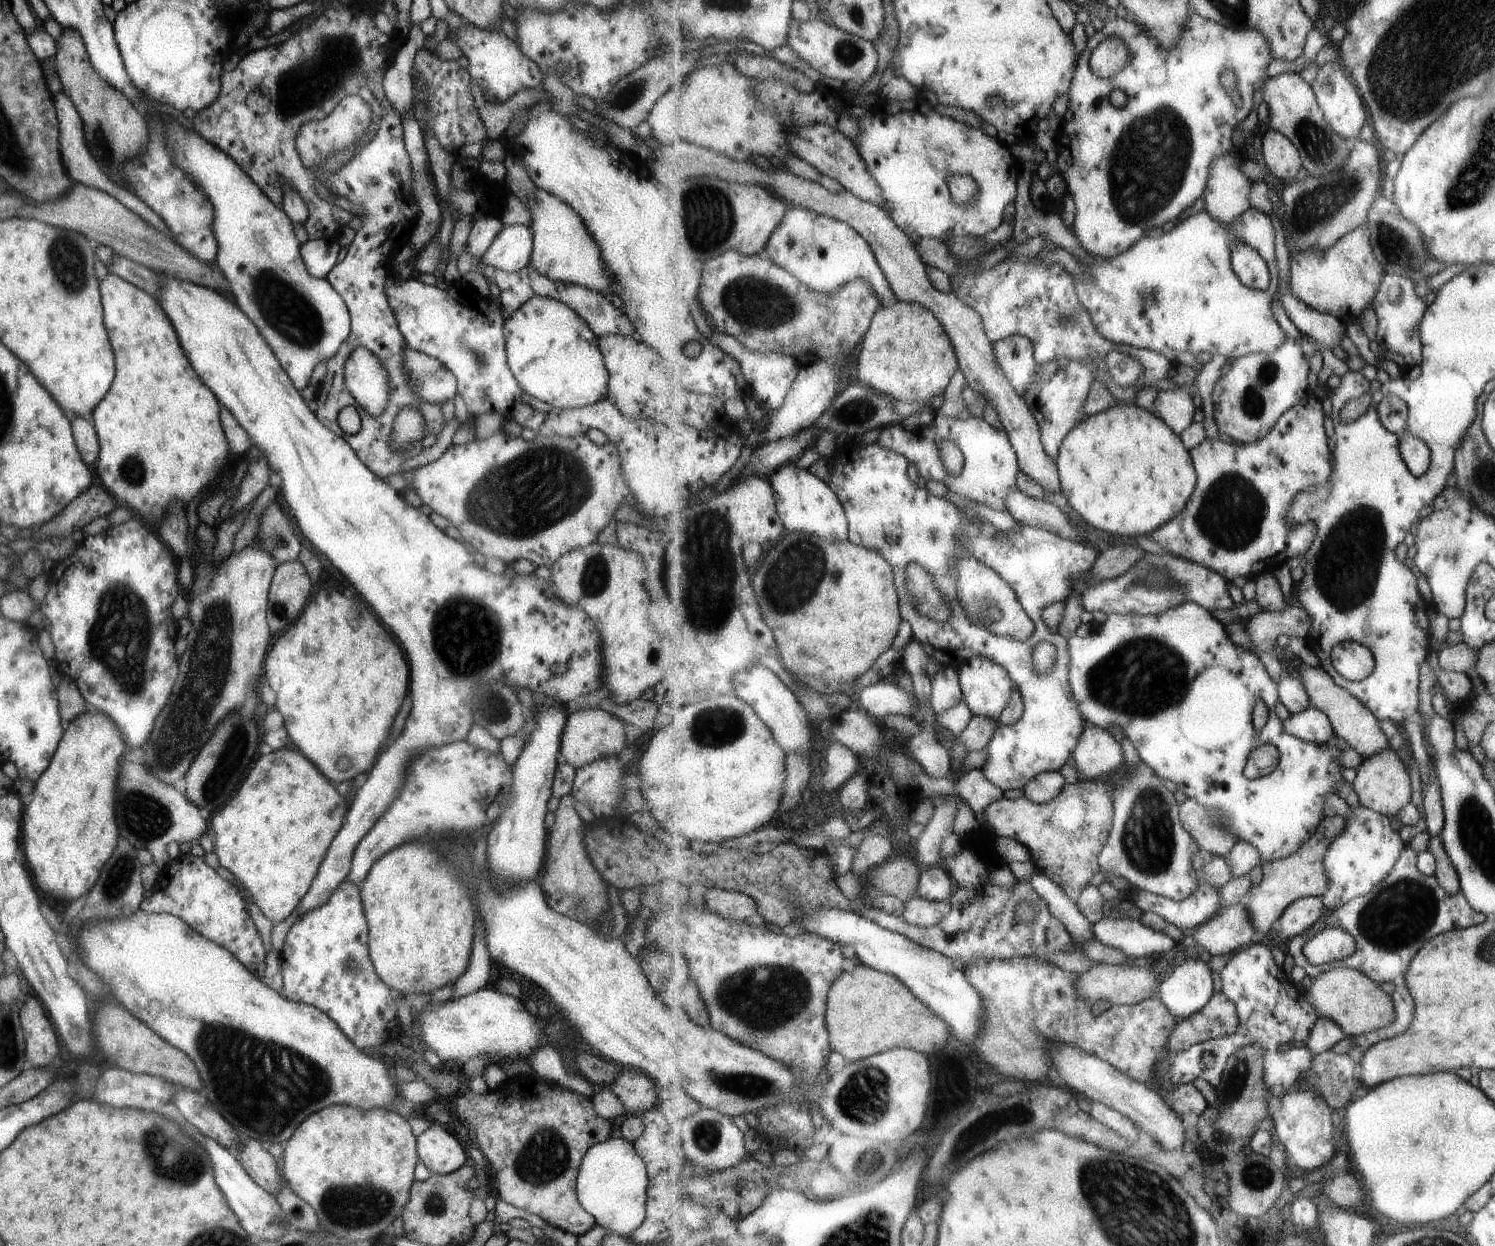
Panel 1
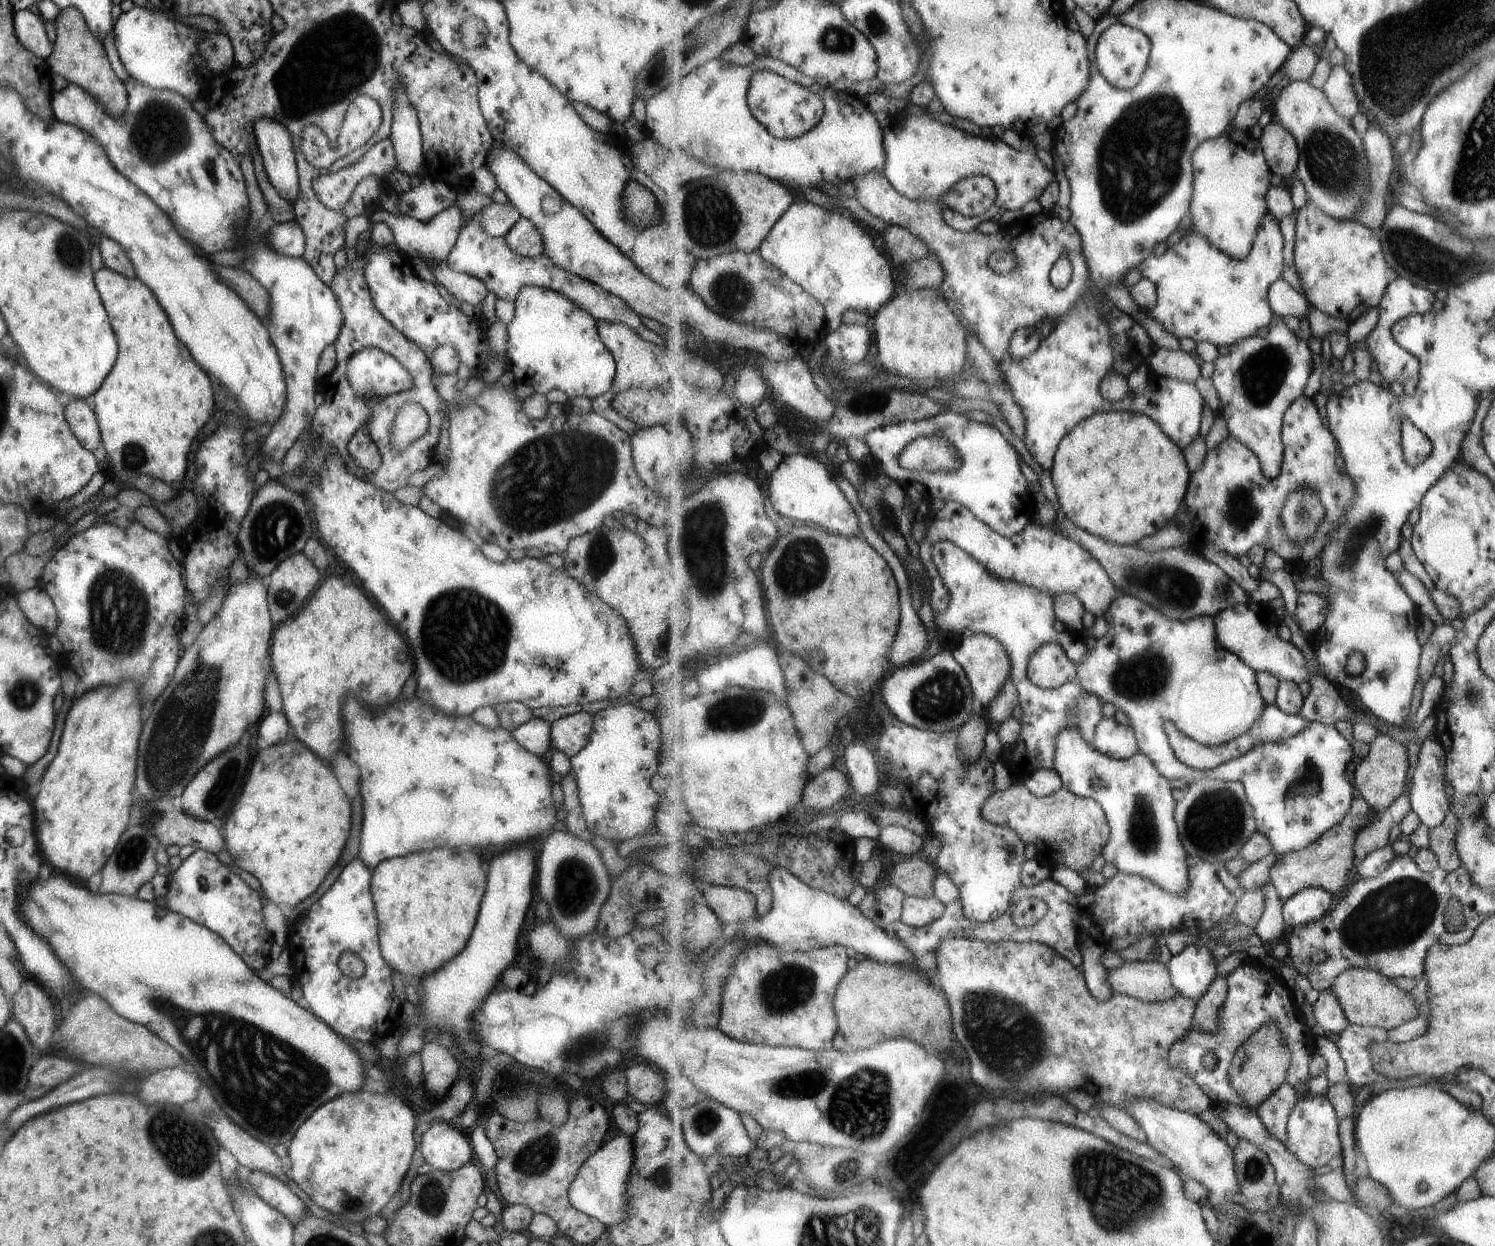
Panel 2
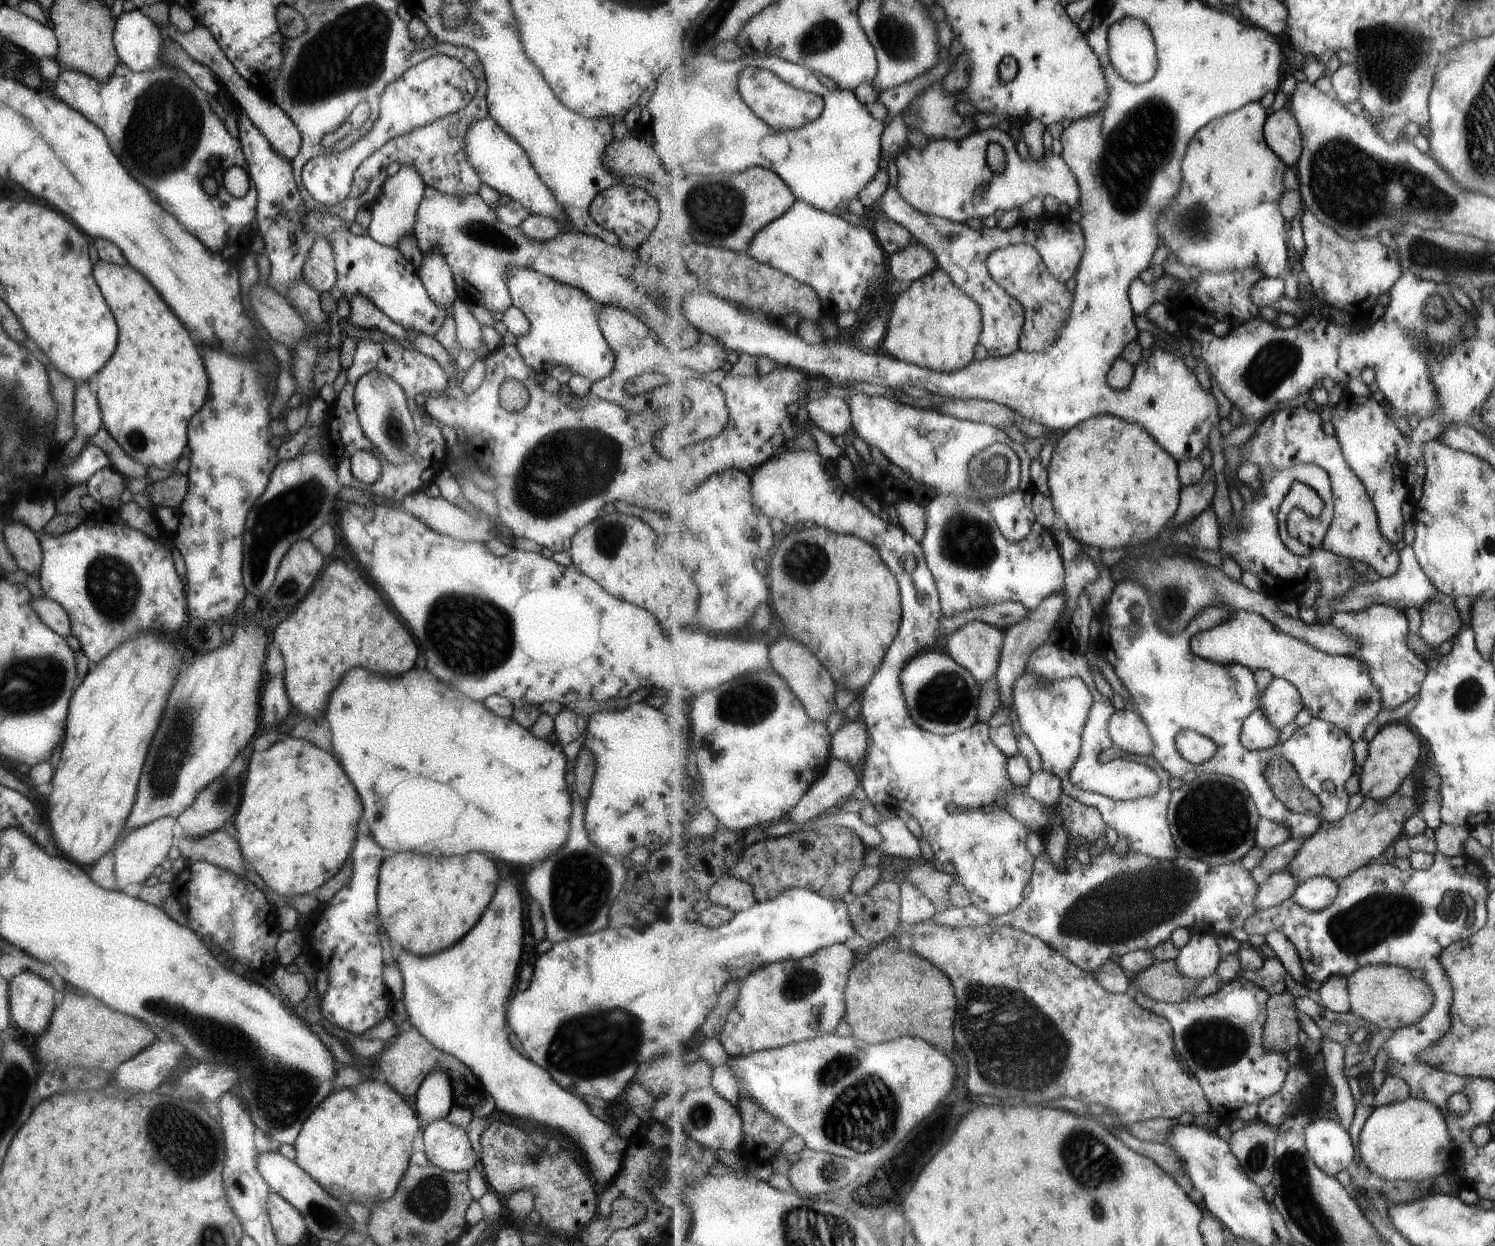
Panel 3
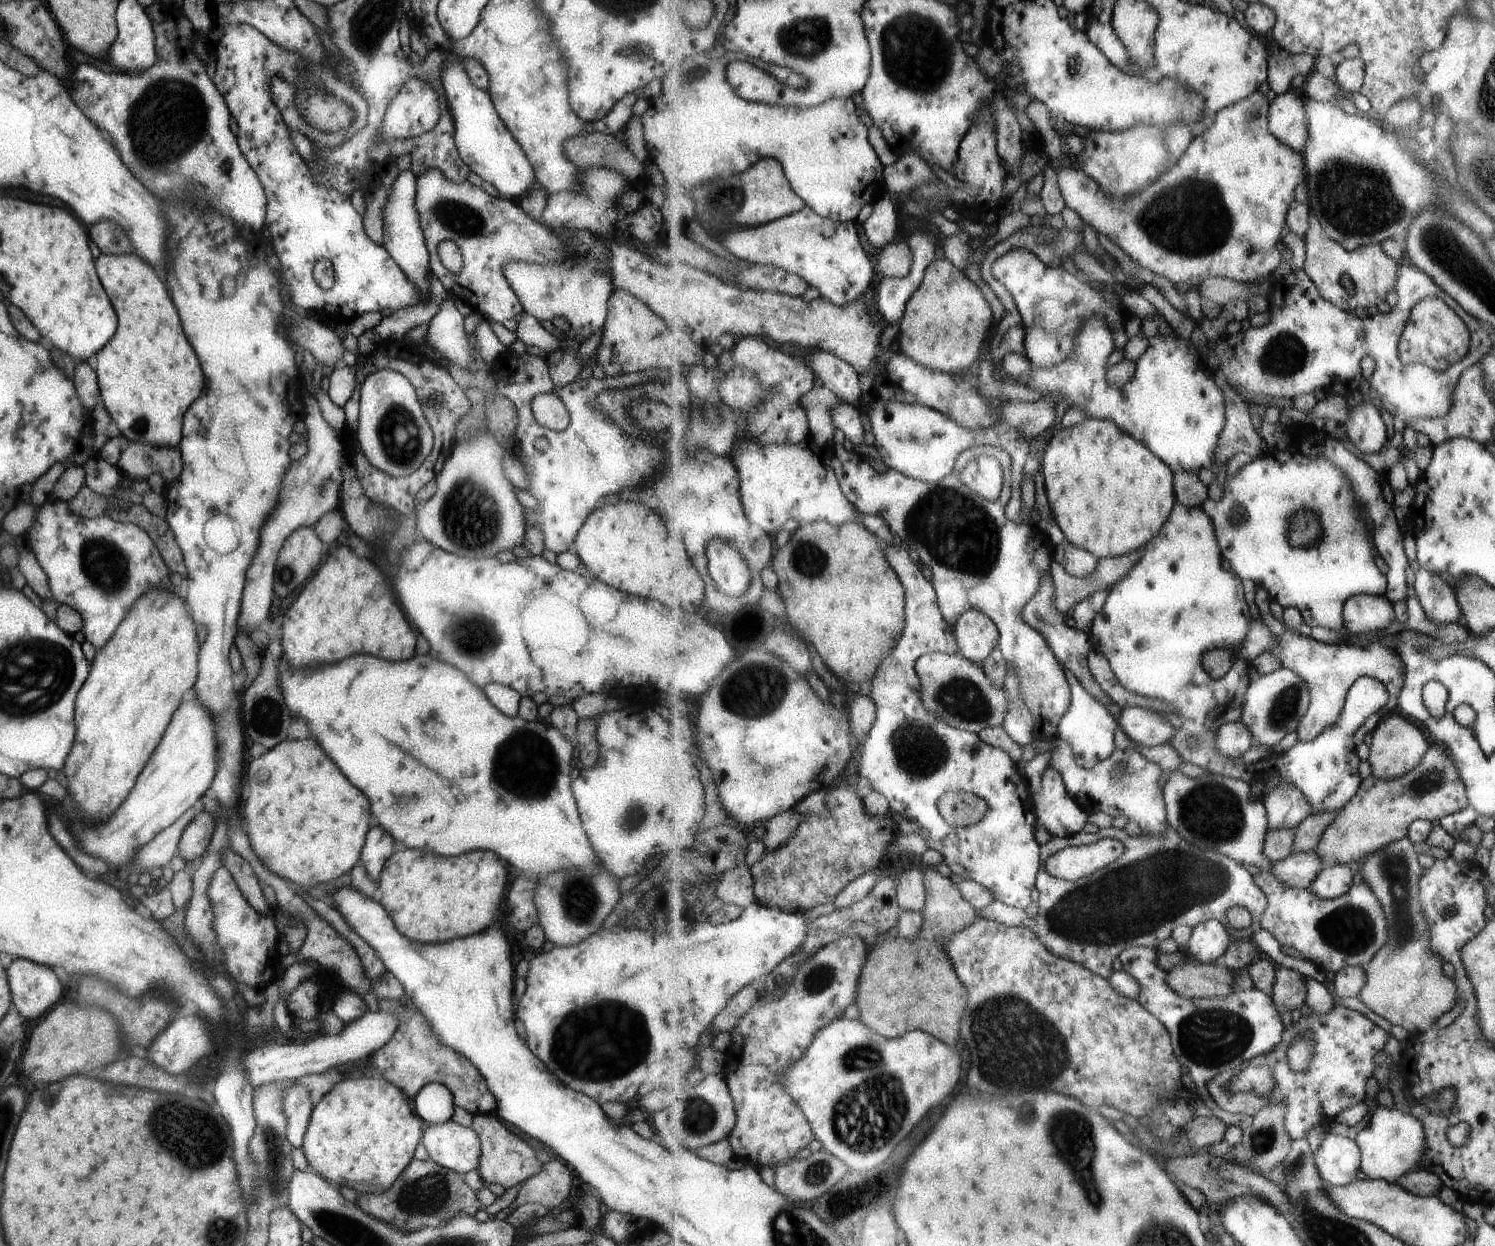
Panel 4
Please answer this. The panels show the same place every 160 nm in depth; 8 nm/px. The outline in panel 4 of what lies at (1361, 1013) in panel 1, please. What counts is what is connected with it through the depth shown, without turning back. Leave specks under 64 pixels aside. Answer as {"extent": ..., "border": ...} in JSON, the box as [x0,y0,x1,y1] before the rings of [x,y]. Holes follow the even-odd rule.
{"extent":[1356,836,1458,1035],"border":[[[1407,836],[1393,841],[1368,859],[1356,864],[1363,881],[1367,881],[1384,906],[1388,924],[1387,943],[1366,966],[1367,984],[1359,1000],[1390,1023],[1404,1027],[1410,1035],[1429,1033],[1437,1020],[1457,1004],[1458,988],[1454,978],[1445,976],[1444,960],[1432,947],[1429,921],[1424,915],[1420,880],[1423,867]]]}

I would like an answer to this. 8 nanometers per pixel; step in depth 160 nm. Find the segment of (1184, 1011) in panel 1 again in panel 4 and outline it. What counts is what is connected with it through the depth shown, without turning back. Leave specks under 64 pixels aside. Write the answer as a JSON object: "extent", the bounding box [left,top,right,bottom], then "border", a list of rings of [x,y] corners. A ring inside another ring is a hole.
{"extent":[1185,920,1232,963],"border":[[[1218,920],[1207,921],[1194,928],[1185,951],[1193,962],[1219,963],[1232,941],[1229,931]]]}

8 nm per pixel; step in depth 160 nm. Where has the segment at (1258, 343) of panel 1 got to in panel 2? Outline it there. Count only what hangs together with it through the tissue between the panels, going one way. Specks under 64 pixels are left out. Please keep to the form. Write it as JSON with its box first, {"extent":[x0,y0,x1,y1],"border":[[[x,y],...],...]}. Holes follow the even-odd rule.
{"extent":[1137,214,1285,351],"border":[[[1271,214],[1265,216],[1264,224],[1261,224],[1260,232],[1257,232],[1252,255],[1247,260],[1236,261],[1221,252],[1207,236],[1203,237],[1192,230],[1163,255],[1157,257],[1151,254],[1137,266],[1141,277],[1156,287],[1155,305],[1145,307],[1145,310],[1177,340],[1186,338],[1195,344],[1208,342],[1221,351],[1227,351],[1233,344],[1241,344],[1241,340],[1249,340],[1249,336],[1257,336],[1272,326],[1275,314],[1269,302],[1269,288],[1283,278],[1283,248],[1285,244],[1279,220]]]}

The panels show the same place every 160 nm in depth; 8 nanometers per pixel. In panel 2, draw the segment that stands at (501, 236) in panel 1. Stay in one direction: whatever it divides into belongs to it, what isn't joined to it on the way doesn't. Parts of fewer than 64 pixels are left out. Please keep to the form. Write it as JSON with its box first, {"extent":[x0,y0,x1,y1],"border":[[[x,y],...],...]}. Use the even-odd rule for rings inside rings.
{"extent":[503,217,543,258],"border":[[[520,217],[512,228],[503,236],[509,252],[521,258],[533,258],[543,253],[541,236],[535,226],[524,217]]]}

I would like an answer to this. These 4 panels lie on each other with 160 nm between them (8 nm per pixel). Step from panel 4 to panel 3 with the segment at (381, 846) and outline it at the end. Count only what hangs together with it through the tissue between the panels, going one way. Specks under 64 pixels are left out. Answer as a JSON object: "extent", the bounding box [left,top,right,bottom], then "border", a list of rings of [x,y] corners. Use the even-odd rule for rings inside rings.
{"extent":[304,833,393,1035],"border":[[[369,833],[359,835],[354,840],[354,845],[349,854],[352,864],[352,875],[349,882],[325,904],[316,907],[310,915],[305,932],[304,941],[309,958],[317,970],[327,971],[327,989],[319,1003],[322,1018],[325,1018],[331,1024],[335,1024],[341,1030],[355,1035],[363,1034],[365,1030],[375,1026],[386,1017],[388,1002],[393,999],[385,987],[383,978],[381,978],[384,964],[374,921],[376,919],[376,884],[379,865],[385,855],[384,850],[374,842]]]}

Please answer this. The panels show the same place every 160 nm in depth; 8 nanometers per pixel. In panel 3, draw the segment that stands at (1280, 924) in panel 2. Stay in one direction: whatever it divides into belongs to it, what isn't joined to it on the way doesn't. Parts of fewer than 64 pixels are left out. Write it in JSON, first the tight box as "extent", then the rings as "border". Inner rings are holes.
{"extent":[1265,931,1311,987],"border":[[[1273,931],[1265,936],[1265,942],[1275,952],[1292,978],[1307,987],[1311,981],[1301,962],[1299,953],[1294,944],[1281,931]]]}

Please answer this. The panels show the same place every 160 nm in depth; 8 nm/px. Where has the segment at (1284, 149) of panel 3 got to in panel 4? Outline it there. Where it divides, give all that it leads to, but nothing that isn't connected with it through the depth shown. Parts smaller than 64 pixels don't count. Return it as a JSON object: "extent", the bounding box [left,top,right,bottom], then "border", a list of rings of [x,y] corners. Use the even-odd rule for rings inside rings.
{"extent":[1269,88,1309,153],"border":[[[1292,88],[1270,103],[1269,130],[1298,153],[1304,152],[1309,136],[1309,117],[1305,112],[1303,93]]]}

